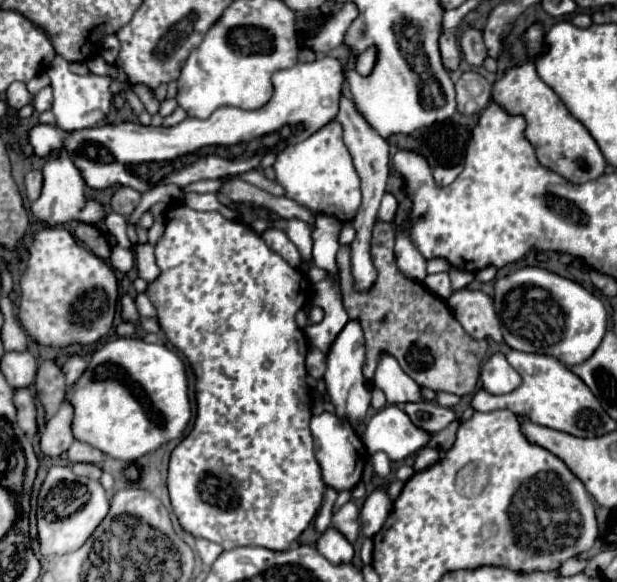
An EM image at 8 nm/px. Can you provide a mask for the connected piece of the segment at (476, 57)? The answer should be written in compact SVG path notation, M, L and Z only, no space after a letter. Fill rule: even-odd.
M469 27L461 33L459 47L461 47L463 59L471 65L481 65L483 59L487 57L487 49L483 45L483 33L477 31L475 27Z

